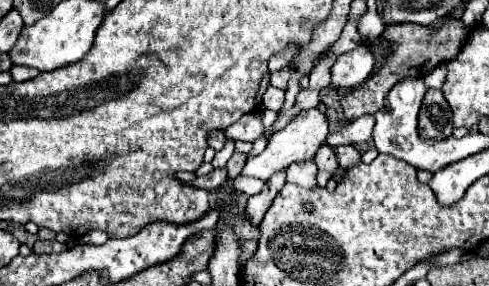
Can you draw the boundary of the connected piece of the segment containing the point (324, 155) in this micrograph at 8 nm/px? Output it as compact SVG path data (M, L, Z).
M323 144L321 148L319 148L319 154L315 154L315 164L317 164L317 168L319 168L319 176L317 176L317 180L319 180L319 184L327 184L327 180L335 174L335 170L339 168L339 160L337 160L337 154L335 154L335 150L329 146L329 144Z

